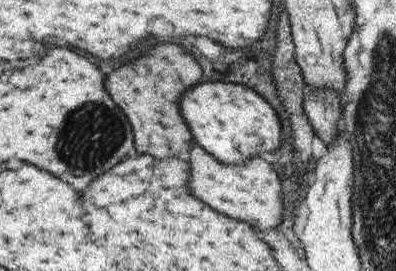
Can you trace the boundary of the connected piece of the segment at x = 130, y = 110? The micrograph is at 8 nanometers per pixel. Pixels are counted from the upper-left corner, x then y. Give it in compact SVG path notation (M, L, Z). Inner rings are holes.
M176 44L152 46L152 50L128 66L116 68L108 76L106 90L130 121L137 153L151 154L158 160L173 157L182 161L190 159L188 151L195 140L182 116L179 102L185 90L198 84L200 78L202 68L198 62Z

